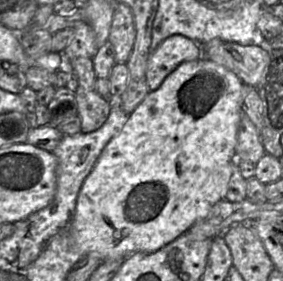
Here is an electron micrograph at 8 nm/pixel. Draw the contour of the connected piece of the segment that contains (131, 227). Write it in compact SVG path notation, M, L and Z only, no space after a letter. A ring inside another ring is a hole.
M202 54L197 60L181 63L164 79L159 88L148 92L140 104L128 116L122 130L105 146L92 171L82 184L70 224L72 250L82 257L96 252L104 261L125 259L139 252L152 253L186 233L193 224L208 215L214 204L226 199L232 160L236 157L235 146L241 119L243 86L244 83L233 71L211 61Z

